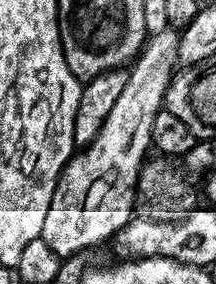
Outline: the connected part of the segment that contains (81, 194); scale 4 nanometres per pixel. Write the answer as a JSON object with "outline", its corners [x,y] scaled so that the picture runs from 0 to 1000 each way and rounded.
{"outline":[[[778,95],[759,109],[708,120],[671,148],[667,169],[597,232],[593,292],[574,292],[574,324],[537,349],[514,401],[481,426],[481,447],[463,447],[435,500],[375,532],[347,535],[324,570],[287,595],[278,630],[259,644],[259,673],[241,687],[222,761],[204,771],[190,827],[222,856],[222,870],[259,884],[269,905],[292,912],[333,905],[398,884],[380,877],[417,877],[468,849],[505,852],[611,768],[620,662],[639,641],[639,606],[657,599],[657,574],[681,563],[704,525],[694,504],[704,419],[722,419],[722,405],[755,384],[769,313],[815,250],[829,134],[829,120]]]}

